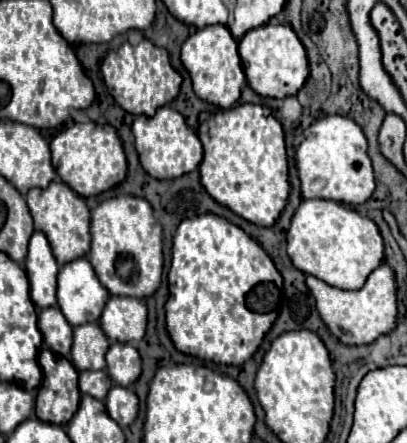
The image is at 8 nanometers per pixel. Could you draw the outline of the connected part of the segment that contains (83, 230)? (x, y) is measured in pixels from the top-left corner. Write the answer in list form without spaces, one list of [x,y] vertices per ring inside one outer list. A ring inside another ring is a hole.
[[[50,182],[46,190],[32,188],[26,196],[26,202],[34,218],[34,228],[46,234],[60,266],[90,252],[90,210],[84,198],[74,194],[70,186],[66,186],[64,182]]]

